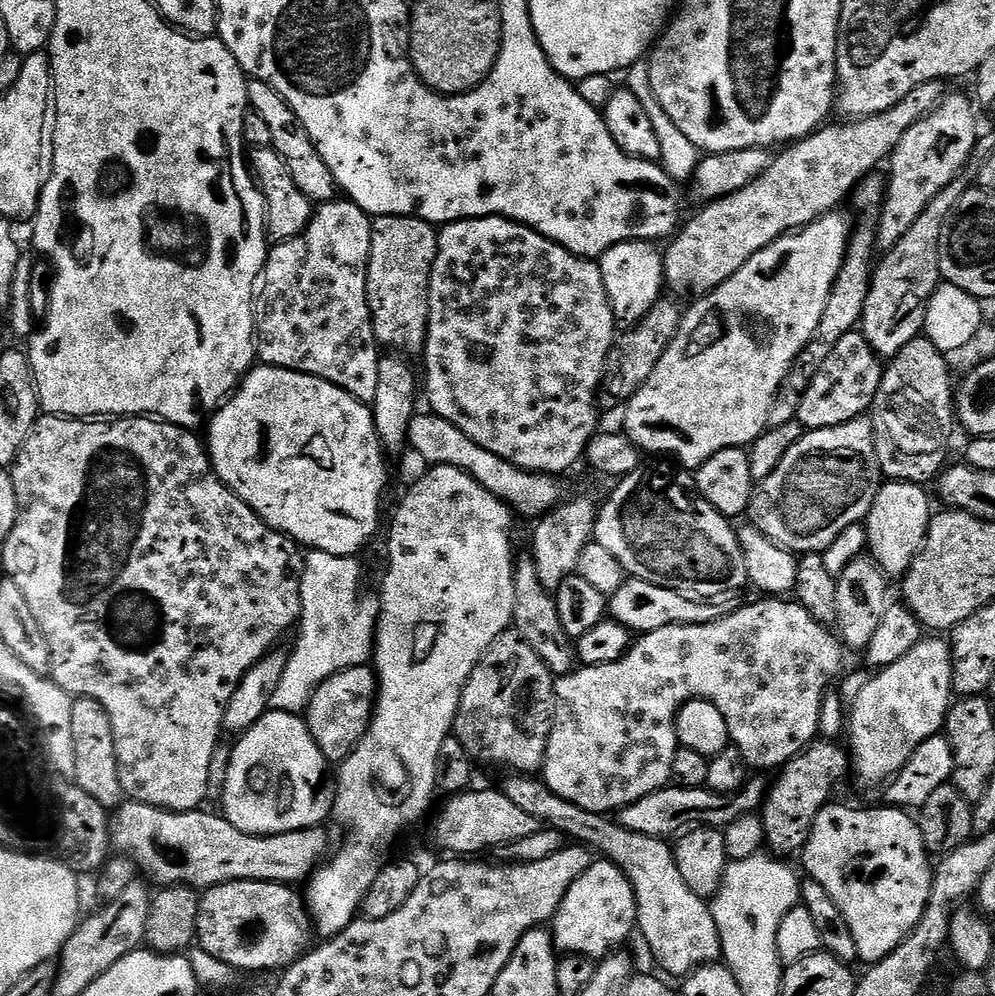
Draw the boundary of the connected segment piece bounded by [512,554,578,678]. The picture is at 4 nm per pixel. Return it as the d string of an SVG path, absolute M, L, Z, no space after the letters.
M524 554L516 561L514 578L514 630L542 658L542 662L551 670L553 677L568 676L578 667L576 645L570 634L566 634L561 619L558 618L558 606L555 595L538 578L538 566L534 566L531 554Z

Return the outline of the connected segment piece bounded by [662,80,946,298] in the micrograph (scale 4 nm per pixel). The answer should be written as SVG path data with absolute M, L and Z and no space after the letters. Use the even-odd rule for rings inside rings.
M944 80L922 82L918 86L914 86L914 90L910 90L910 94L906 94L906 98L902 98L902 102L890 106L890 110L882 110L882 114L848 118L843 121L845 124L825 123L812 135L787 145L781 151L784 153L781 156L777 155L770 167L758 179L750 182L750 186L729 196L724 196L720 200L705 203L701 207L704 209L689 224L687 221L675 233L674 239L671 241L673 244L668 249L666 247L663 249L664 279L667 291L669 293L677 292L677 294L672 293L677 297L688 296L691 292L696 298L706 296L718 286L722 286L722 282L726 282L734 274L738 274L738 270L742 270L742 266L746 266L746 262L750 262L750 258L754 258L754 254L758 254L758 250L766 250L766 246L770 246L778 237L787 236L790 232L805 228L807 224L813 224L818 218L822 218L840 206L843 200L845 203L860 180L864 176L870 175L871 172L877 171L881 167L879 164L883 160L885 163L891 157L898 142L902 142L906 130L910 130L910 126L922 122L922 118L929 116L944 102L946 95L944 86L946 86Z

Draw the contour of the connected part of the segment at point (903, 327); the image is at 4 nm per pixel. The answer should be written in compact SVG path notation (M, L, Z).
M960 178L952 180L950 186L940 191L934 202L930 202L930 206L922 212L918 222L914 222L914 226L895 247L883 255L884 261L881 264L879 261L875 269L864 307L862 331L881 358L898 355L906 345L923 333L928 300L942 282L940 239L944 237L948 220L965 194L966 185L962 181Z

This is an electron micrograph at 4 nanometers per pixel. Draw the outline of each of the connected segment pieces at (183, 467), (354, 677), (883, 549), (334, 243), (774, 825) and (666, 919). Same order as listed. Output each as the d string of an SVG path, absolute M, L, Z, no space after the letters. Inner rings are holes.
M41 415L32 427L31 434L26 438L18 458L12 463L11 473L14 482L14 490L18 498L20 517L16 520L14 530L9 534L7 540L3 541L4 548L4 568L9 577L15 578L18 586L22 586L22 594L26 597L26 603L30 606L30 611L34 613L34 618L38 618L38 626L50 642L50 654L52 655L52 670L50 679L56 683L63 692L67 692L73 698L85 696L102 706L110 718L110 726L114 730L114 750L118 754L118 766L120 767L120 781L124 787L124 794L128 800L137 800L143 804L149 804L155 808L165 808L167 812L195 812L201 807L200 803L205 803L208 794L208 779L210 778L210 762L214 758L216 745L221 743L224 732L224 715L226 706L230 698L234 698L234 690L238 686L251 668L263 656L268 655L277 647L276 644L288 631L291 633L297 627L300 611L302 610L302 574L304 573L304 557L301 545L297 544L291 536L284 535L283 532L274 530L253 510L238 494L234 494L224 483L217 478L216 472L212 468L212 460L208 457L208 450L203 439L196 437L195 431L179 428L177 424L167 424L159 418L149 418L142 416L129 416L127 418L69 418L66 416Z
M368 664L334 674L312 696L306 709L306 723L329 765L343 764L344 759L356 749L372 721L377 697L378 679Z
M905 480L884 482L870 506L866 517L867 551L889 578L903 578L908 573L928 537L928 526L932 523L934 507L932 508L924 491L921 485L907 484Z
M347 198L321 203L302 234L269 247L256 308L256 354L261 365L320 376L369 406L378 394L378 362L382 355L368 305L372 222L373 217Z
M823 738L813 740L779 769L776 781L771 781L770 791L758 812L764 827L764 843L771 855L792 858L788 856L803 853L814 818L818 818L820 811L833 799L832 787L842 783L844 775L849 775L850 752L843 743L840 744Z
M512 774L509 777L509 780L502 784L502 791L506 794L506 798L510 798L510 802L514 802L520 809L526 810L526 814L539 820L541 825L556 828L563 832L565 837L572 839L573 836L576 839L573 841L579 842L589 849L601 848L604 851L601 853L616 863L630 877L632 889L636 895L638 932L639 935L644 935L644 940L648 943L653 958L660 963L661 970L659 969L659 971L661 973L669 972L672 976L684 978L689 972L703 968L705 964L715 964L721 959L720 935L709 901L703 896L694 894L694 890L690 890L686 878L682 878L682 873L678 870L676 853L669 841L660 840L650 834L638 834L634 830L626 830L626 826L622 826L619 822L612 821L611 824L608 821L611 819L603 812L582 810L582 806L574 806L574 802L566 802L566 798L558 798L558 794L554 794L554 790L550 790L550 786L546 786L543 779L537 778L535 775Z

